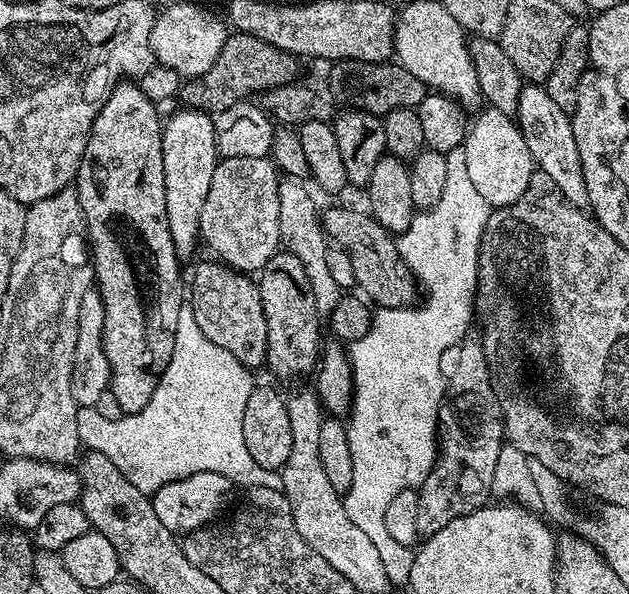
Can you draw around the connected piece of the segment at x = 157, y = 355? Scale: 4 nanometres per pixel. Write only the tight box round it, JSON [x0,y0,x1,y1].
[75,82,187,415]

